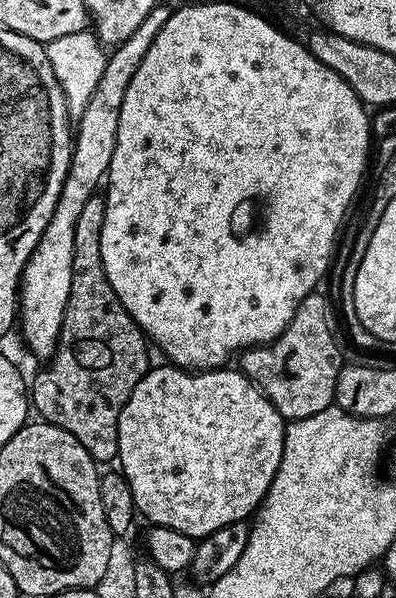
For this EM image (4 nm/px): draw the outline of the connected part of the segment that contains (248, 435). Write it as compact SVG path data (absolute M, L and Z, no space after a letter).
M174 365L166 366L152 366L148 370L147 376L137 385L137 389L133 389L129 401L125 401L125 409L121 409L121 417L119 418L117 463L120 463L118 466L121 468L121 474L129 481L129 489L133 489L136 512L142 518L144 515L148 519L146 521L148 524L177 529L177 533L185 533L190 539L198 541L209 533L217 533L217 529L225 529L225 525L244 522L262 504L269 485L277 473L277 465L281 465L285 420L281 413L277 413L273 404L264 397L262 391L253 386L238 369L232 369L232 371L227 371L228 369L189 371Z

